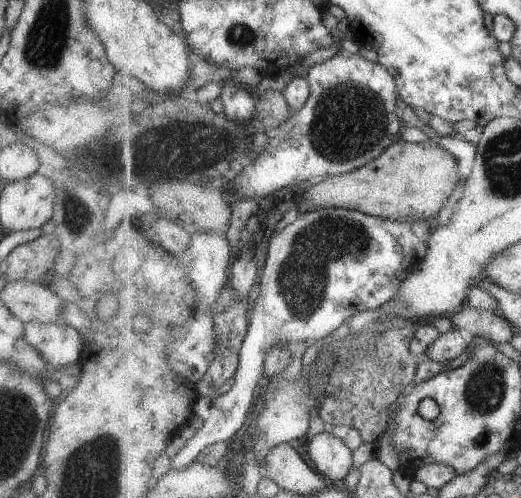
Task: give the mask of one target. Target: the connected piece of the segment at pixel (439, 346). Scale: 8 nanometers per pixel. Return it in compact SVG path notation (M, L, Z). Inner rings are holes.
M451 329L432 342L427 358L440 363L454 361L468 350L472 339L467 331Z

